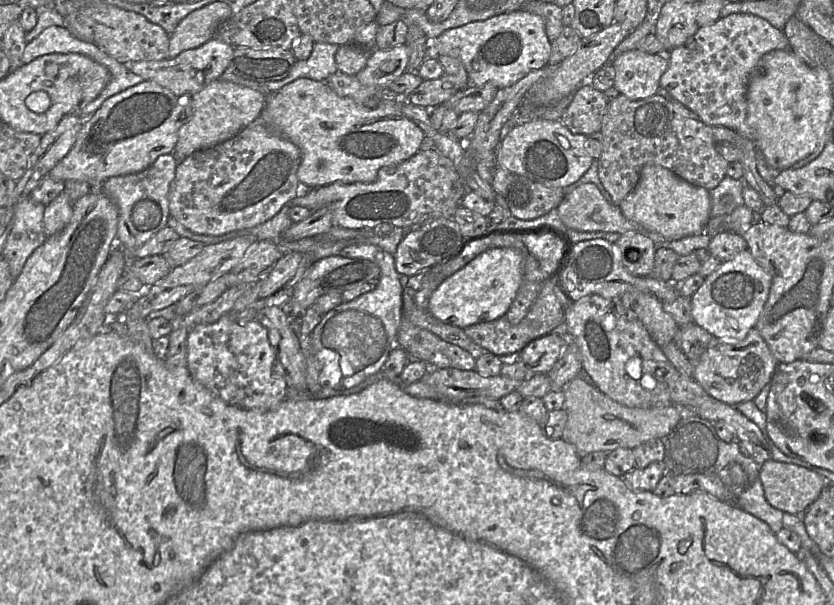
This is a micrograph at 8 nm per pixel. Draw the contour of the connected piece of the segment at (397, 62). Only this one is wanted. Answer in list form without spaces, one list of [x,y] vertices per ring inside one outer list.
[[[397,46],[388,50],[374,49],[366,66],[355,76],[365,86],[384,86],[396,80],[408,69],[409,49]]]

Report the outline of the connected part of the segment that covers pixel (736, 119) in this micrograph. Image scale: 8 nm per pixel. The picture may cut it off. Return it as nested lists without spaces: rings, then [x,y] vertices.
[[[730,14],[700,28],[686,44],[669,51],[668,67],[661,76],[660,87],[694,112],[705,124],[712,127],[727,127],[753,140],[753,132],[747,122],[748,83],[761,58],[777,49],[790,49],[790,44],[781,30],[756,15]]]

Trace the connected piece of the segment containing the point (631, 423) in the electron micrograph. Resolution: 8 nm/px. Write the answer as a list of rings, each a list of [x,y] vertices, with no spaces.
[[[578,376],[562,390],[565,394],[563,409],[568,419],[561,438],[572,444],[581,456],[598,451],[609,453],[618,448],[634,449],[650,440],[662,439],[687,413],[676,406],[646,409],[625,406]]]

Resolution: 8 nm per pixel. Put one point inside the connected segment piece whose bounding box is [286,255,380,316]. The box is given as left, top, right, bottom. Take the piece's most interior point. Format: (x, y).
(334, 274)

